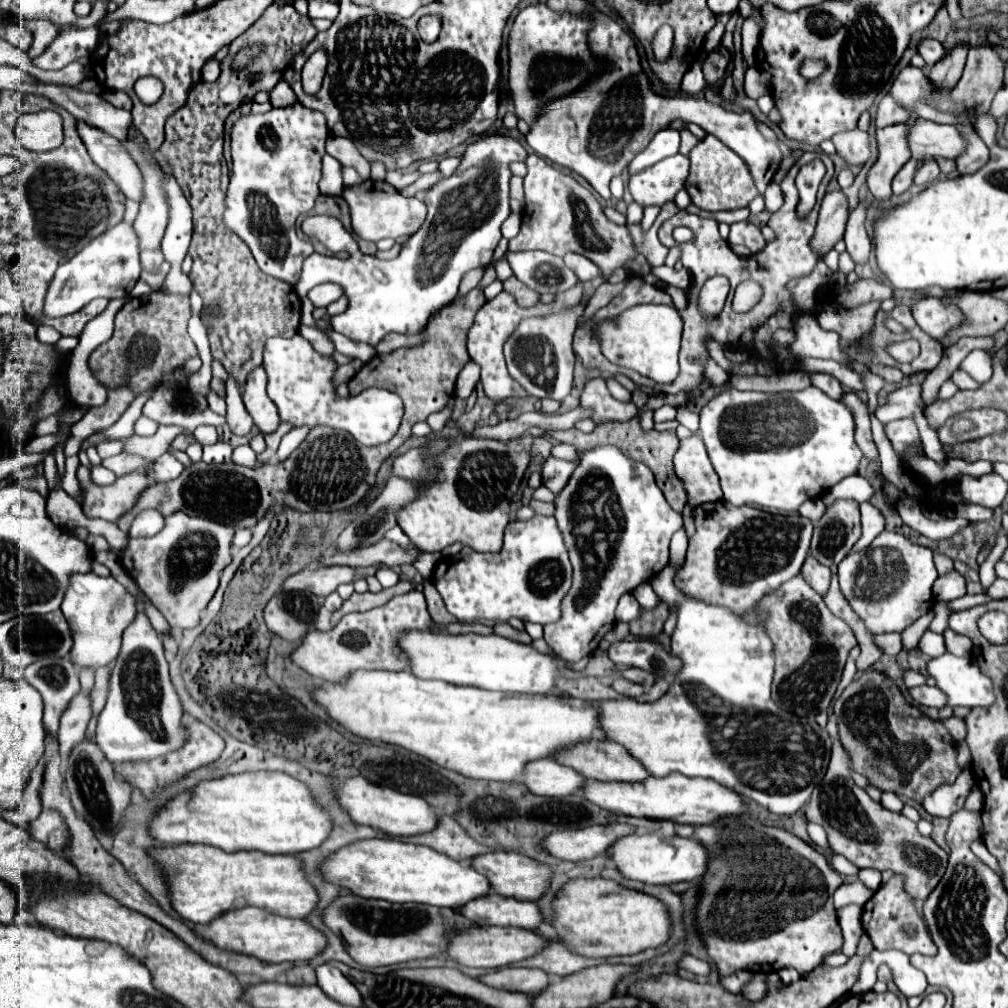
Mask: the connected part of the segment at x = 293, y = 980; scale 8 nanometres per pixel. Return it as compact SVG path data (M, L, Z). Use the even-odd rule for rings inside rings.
M297 964L293 970L287 972L287 982L289 984L297 984L297 986L301 986L301 984L315 984L317 982L315 970L311 966Z

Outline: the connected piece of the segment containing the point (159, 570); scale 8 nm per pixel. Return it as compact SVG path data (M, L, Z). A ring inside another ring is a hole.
M173 512L165 518L165 528L151 538L133 538L121 554L121 564L149 600L161 610L171 628L193 628L199 614L213 598L221 572L231 564L231 542L235 530L207 518Z

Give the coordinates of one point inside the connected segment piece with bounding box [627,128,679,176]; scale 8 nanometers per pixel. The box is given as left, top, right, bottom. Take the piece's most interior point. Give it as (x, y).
(665, 143)

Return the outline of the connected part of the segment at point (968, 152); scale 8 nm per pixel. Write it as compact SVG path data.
M959 122L955 124L961 132L961 136L965 138L965 150L963 154L959 154L955 158L957 162L957 170L961 174L971 174L971 172L977 172L981 166L987 164L989 160L989 148L985 146L985 142L977 136L975 128L969 124L969 122Z

